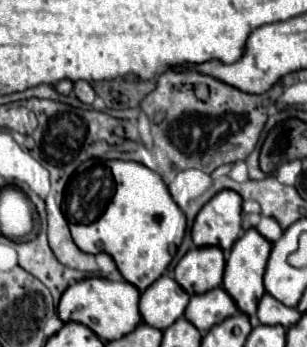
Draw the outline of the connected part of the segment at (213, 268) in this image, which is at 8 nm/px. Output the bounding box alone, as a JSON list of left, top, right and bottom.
[176,247,224,295]

